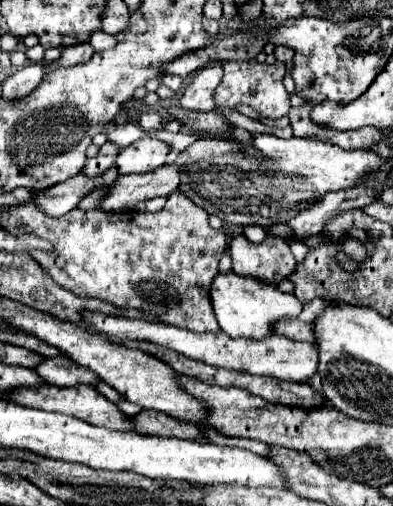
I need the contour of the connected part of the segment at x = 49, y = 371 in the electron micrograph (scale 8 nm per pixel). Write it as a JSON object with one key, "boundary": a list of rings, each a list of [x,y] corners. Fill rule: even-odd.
{"boundary":[[[65,356],[43,358],[43,362],[33,368],[33,372],[51,386],[77,386],[77,384],[97,384],[97,378],[89,374],[83,366],[69,362]]]}

